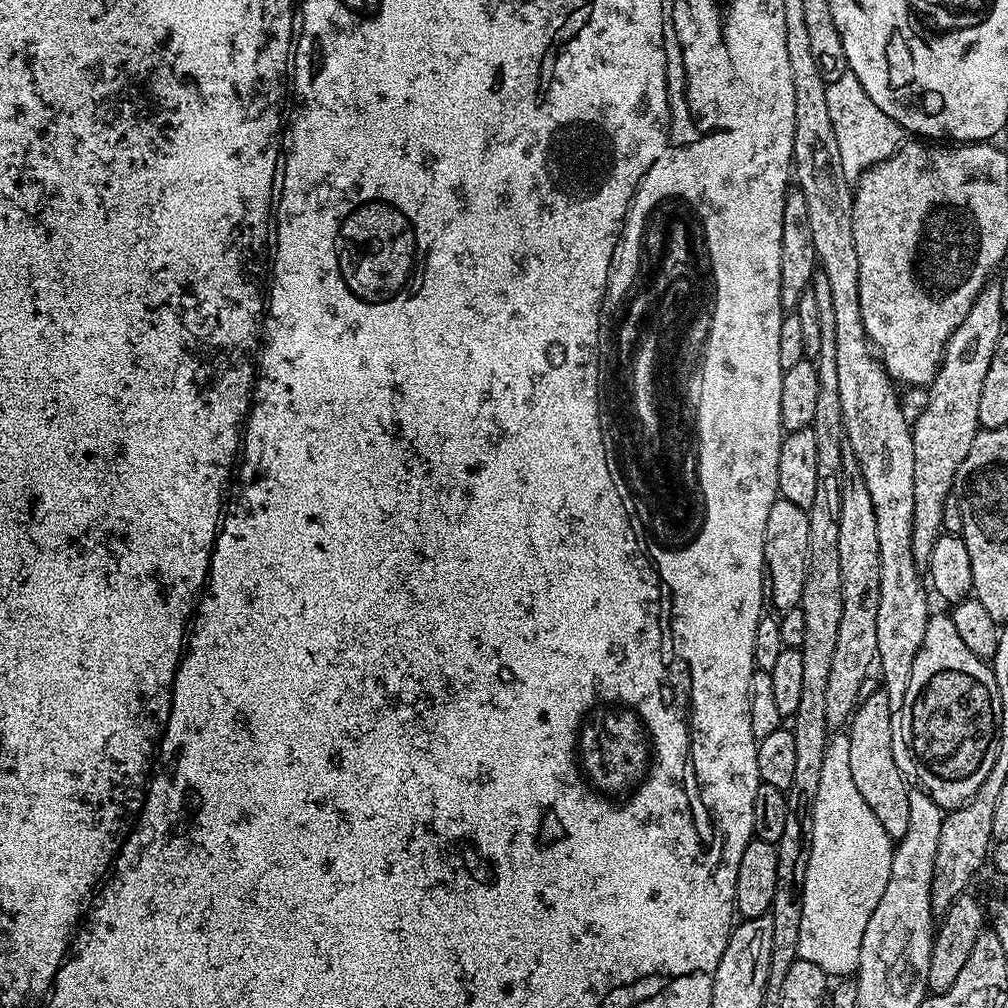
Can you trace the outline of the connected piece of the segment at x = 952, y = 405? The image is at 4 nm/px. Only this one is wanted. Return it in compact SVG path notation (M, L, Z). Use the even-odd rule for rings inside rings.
M989 282L978 294L974 306L970 306L970 314L966 314L954 334L950 334L940 368L927 389L928 401L911 425L914 442L912 549L917 565L927 565L934 542L942 535L942 510L946 498L953 495L958 466L962 466L962 458L970 454L970 442L974 442L976 433L981 431L978 402L982 402L982 382L986 382L986 370L990 370L990 358L994 358L994 346L998 346L1004 320L1002 290L999 283Z

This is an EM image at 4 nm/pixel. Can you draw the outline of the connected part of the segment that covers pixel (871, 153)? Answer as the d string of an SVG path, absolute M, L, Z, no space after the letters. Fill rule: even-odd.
M853 72L842 74L842 78L827 81L826 106L830 109L830 123L838 138L838 151L842 154L842 170L850 182L860 179L860 175L874 164L881 164L898 151L906 133L890 114L878 110L870 102L870 94L862 90L862 82Z

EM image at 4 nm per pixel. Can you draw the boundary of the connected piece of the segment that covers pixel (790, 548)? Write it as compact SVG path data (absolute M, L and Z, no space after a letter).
M778 498L769 504L766 514L766 534L762 538L762 568L766 573L766 604L773 613L783 614L800 607L802 586L806 582L810 526L808 513L794 502Z

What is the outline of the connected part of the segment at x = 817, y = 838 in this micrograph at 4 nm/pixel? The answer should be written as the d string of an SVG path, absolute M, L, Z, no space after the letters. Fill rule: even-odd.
M833 731L812 807L812 853L810 866L806 866L802 930L798 930L799 959L822 966L829 978L848 978L859 969L862 934L886 894L893 847L892 837L882 830L882 822L874 818L874 810L866 806L866 798L854 786L847 731Z

